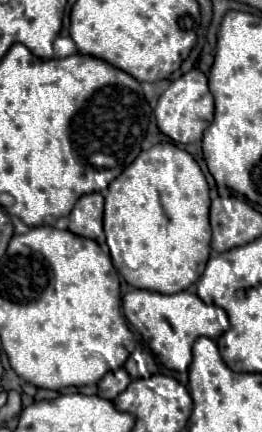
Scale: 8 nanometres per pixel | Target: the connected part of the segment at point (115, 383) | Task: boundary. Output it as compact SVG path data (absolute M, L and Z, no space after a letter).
M124 368L118 369L116 372L109 371L101 381L99 381L99 397L103 399L115 399L121 391L124 391L131 377Z

